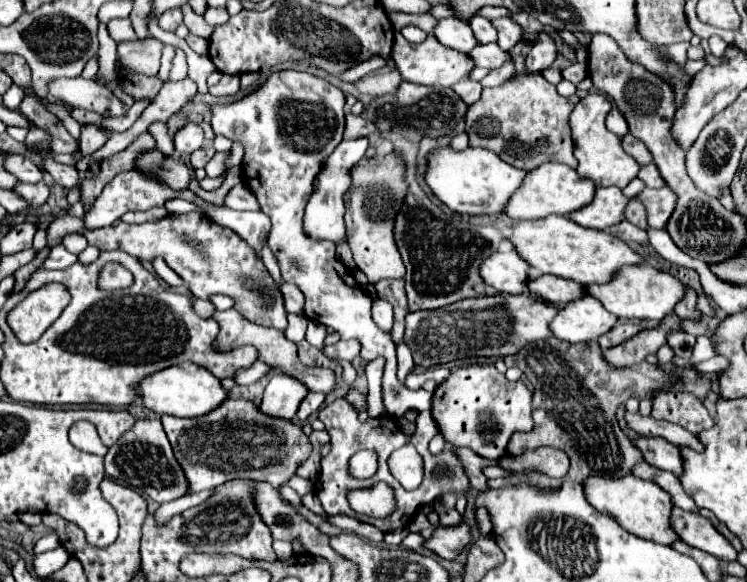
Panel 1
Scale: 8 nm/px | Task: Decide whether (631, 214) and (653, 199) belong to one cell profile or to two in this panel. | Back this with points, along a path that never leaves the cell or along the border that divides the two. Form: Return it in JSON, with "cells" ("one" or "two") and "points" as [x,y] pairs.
{"cells":"two","points":[[637,198],[639,201],[643,203],[644,208],[647,209],[647,221],[649,227]]}

